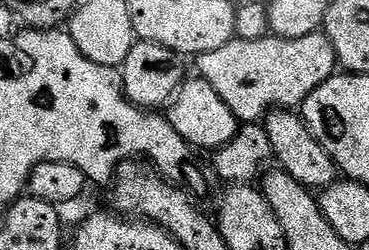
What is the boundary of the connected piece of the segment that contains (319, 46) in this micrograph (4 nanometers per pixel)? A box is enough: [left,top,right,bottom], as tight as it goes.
[196,31,337,123]

